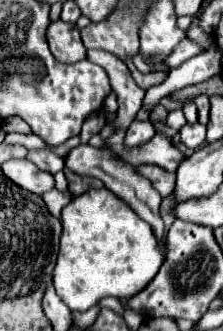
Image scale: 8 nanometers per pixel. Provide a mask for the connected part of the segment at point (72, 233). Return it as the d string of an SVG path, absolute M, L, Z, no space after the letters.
M92 188L72 198L72 202L62 208L62 238L54 270L54 288L70 310L84 312L104 296L132 298L142 290L142 286L146 286L146 282L150 282L150 278L154 278L158 266L162 266L162 252L158 250L158 242L150 226L108 188Z

